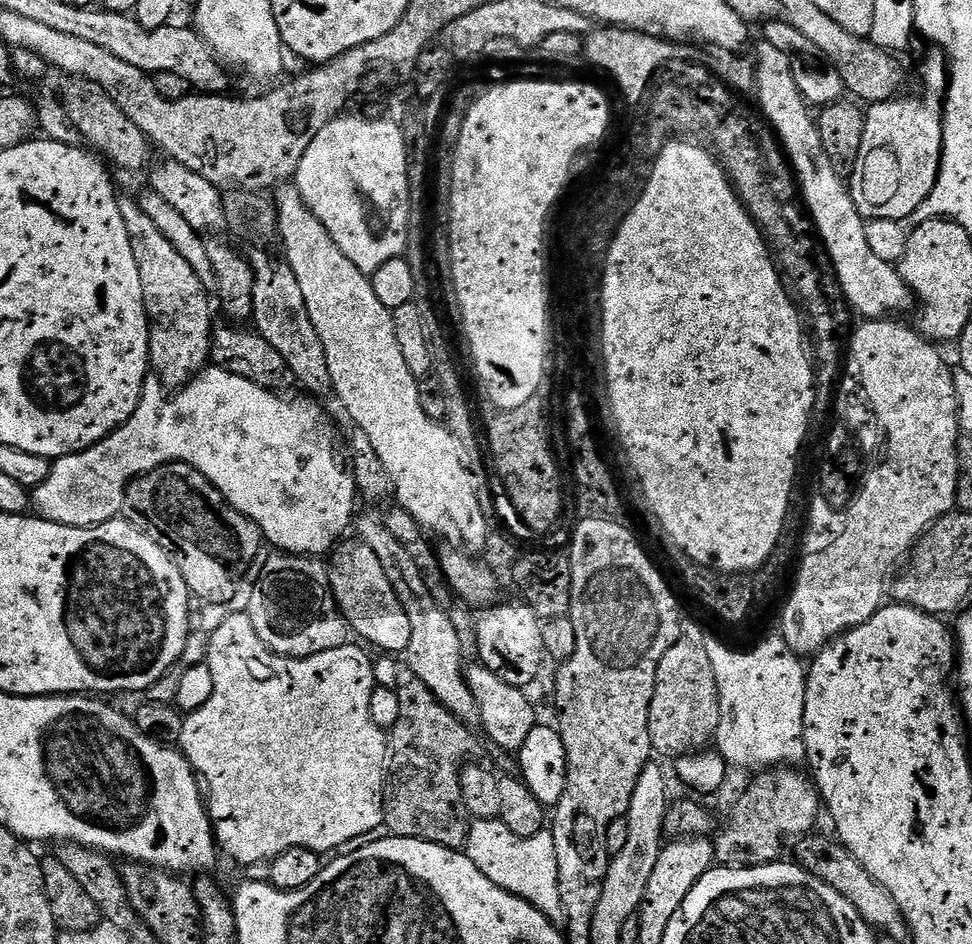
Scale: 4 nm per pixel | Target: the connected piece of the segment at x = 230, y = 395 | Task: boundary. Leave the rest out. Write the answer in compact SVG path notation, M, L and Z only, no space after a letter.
M215 366L205 367L203 372L200 372L197 376L193 376L190 383L184 385L183 388L172 395L169 395L164 385L160 383L159 376L155 374L149 375L148 379L144 382L144 389L140 395L138 406L125 424L121 424L110 435L97 439L95 441L97 444L93 448L88 448L85 452L72 452L69 456L62 457L61 460L53 459L51 461L52 469L46 478L46 482L42 482L38 487L31 489L31 507L33 509L37 508L35 511L38 513L39 519L49 520L62 526L93 528L99 524L115 520L123 513L124 490L137 476L141 476L142 473L149 472L155 468L161 468L163 464L178 464L183 462L189 464L192 468L197 468L228 499L230 507L236 508L243 516L249 516L260 527L261 537L273 549L293 556L323 557L325 554L331 553L332 549L336 547L341 537L347 533L344 531L347 528L349 531L353 527L354 517L357 515L356 500L358 501L356 479L352 477L352 473L346 467L345 461L343 464L340 461L339 454L336 453L336 436L332 433L332 424L328 421L327 414L316 405L319 403L312 398L304 398L308 400L283 400L280 396L283 395L277 394L273 389L263 388L246 378L242 378L238 374L230 374L226 370Z

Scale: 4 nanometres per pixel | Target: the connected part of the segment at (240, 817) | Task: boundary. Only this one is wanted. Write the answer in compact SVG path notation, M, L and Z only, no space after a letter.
M243 611L228 614L222 626L209 635L207 665L210 674L214 674L214 694L198 710L184 716L184 725L178 745L179 751L192 766L193 772L202 781L206 789L206 807L212 817L212 831L219 851L224 852L232 860L240 864L260 864L270 862L278 854L291 848L309 848L321 854L335 853L361 838L368 838L384 822L384 782L388 766L388 736L385 729L374 726L374 718L370 718L370 694L377 687L373 657L363 652L363 647L355 648L348 642L341 643L339 648L331 648L325 652L315 652L313 656L279 656L271 652L258 638L258 630L250 622Z

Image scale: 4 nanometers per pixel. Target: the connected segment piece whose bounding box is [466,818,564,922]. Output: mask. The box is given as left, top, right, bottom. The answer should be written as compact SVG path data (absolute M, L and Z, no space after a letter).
M472 820L468 826L466 854L494 886L533 904L539 912L553 922L563 921L562 898L558 894L558 866L554 854L554 838L545 830L530 838L522 838L508 829L504 821Z

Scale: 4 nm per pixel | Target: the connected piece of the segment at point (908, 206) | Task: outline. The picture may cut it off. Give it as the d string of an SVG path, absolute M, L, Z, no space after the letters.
M942 78L937 82L936 88L940 92L928 92L925 96L904 94L899 98L871 105L867 109L862 146L858 150L858 162L850 177L850 191L854 198L854 206L860 211L865 221L907 221L914 214L914 210L918 210L918 206L922 206L922 202L926 202L926 198L934 190L942 167L942 157L946 152L942 148L942 134L944 133L944 102L948 80Z

